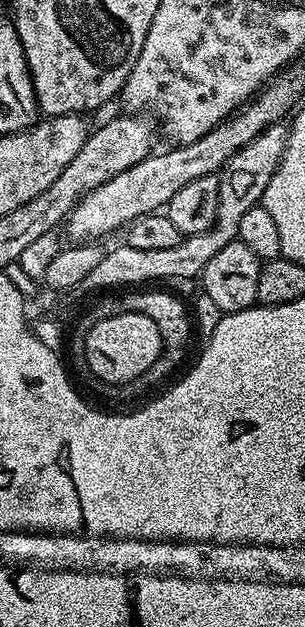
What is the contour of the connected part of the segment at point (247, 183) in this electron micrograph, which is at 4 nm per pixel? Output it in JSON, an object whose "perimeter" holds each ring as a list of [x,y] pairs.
{"perimeter":[[[284,124],[272,125],[263,130],[247,147],[235,151],[231,159],[221,169],[219,174],[219,199],[217,200],[217,214],[215,223],[207,231],[190,233],[182,236],[175,247],[159,247],[139,251],[135,247],[121,243],[118,249],[109,249],[105,257],[91,271],[88,279],[90,286],[101,289],[104,285],[109,287],[141,287],[146,283],[165,283],[168,277],[193,277],[200,278],[201,273],[211,263],[211,259],[218,251],[223,251],[227,243],[237,240],[239,222],[243,215],[251,211],[256,205],[262,204],[267,183],[271,183],[271,175],[275,175],[278,166],[281,165],[281,156],[287,147],[289,138],[288,128]]]}

